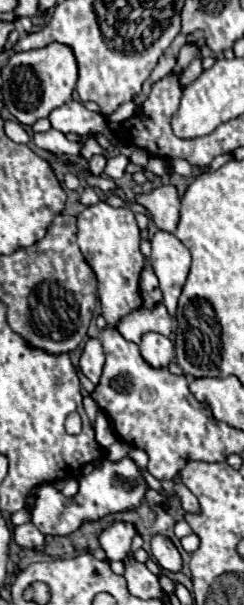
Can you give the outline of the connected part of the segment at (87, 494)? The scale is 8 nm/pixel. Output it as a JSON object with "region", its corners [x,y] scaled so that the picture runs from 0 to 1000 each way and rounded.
{"region":[[[525,755],[492,762],[426,759],[410,772],[393,772],[369,785],[344,785],[336,792],[324,792],[324,813],[295,823],[262,821],[213,802],[172,802],[139,808],[123,815],[123,818],[148,818],[131,864],[180,884],[287,884],[311,874],[328,874],[352,858],[410,861],[418,855],[459,851],[459,848],[508,848],[508,845],[566,841],[590,828],[598,812],[607,812],[607,798],[541,759]]]}

